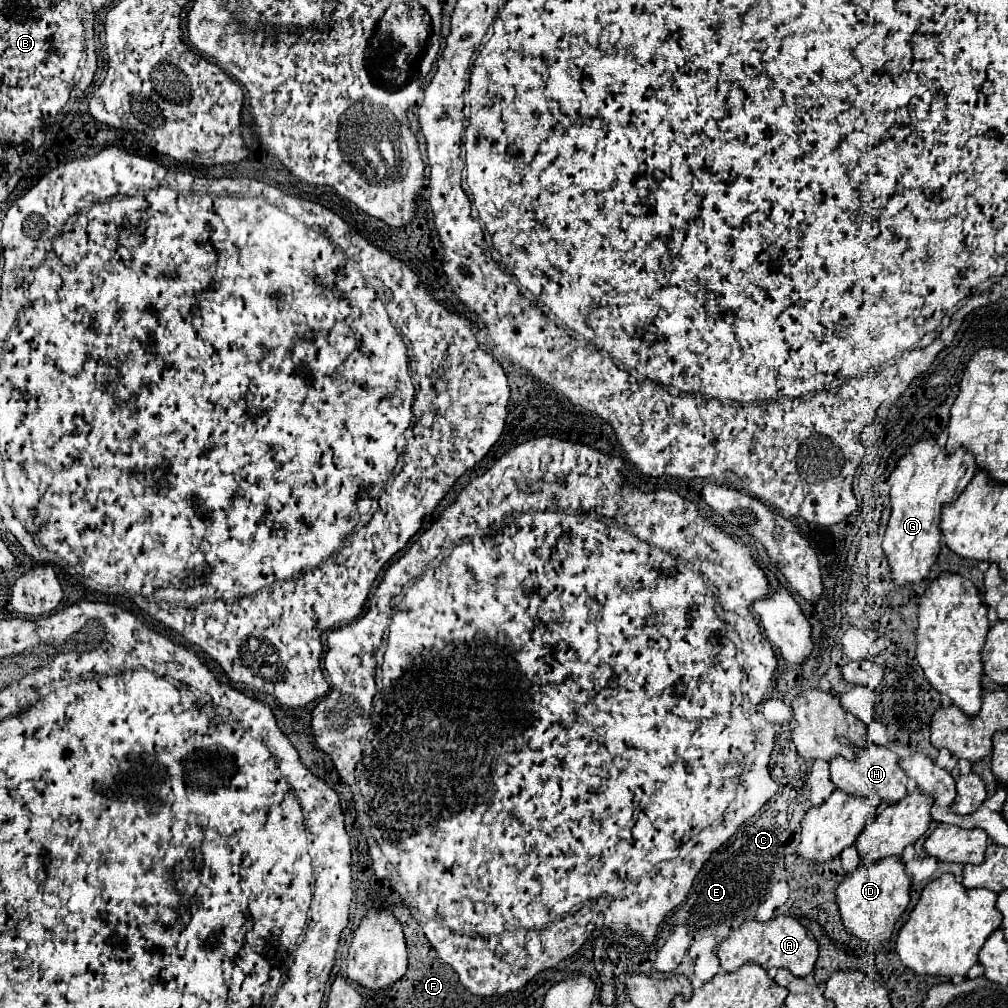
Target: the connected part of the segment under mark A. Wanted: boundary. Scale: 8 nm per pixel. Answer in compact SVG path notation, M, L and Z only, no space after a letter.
M776 916L768 922L746 920L738 928L734 928L728 938L724 938L718 946L720 966L726 972L738 970L746 962L756 962L762 968L788 968L794 976L808 976L814 970L814 962L818 958L818 944L806 928L792 916Z

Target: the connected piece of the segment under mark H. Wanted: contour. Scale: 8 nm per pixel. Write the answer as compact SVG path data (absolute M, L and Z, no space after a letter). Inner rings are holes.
M866 744L860 750L856 750L856 760L844 760L844 758L832 758L830 762L832 782L836 788L848 792L848 794L864 794L864 796L880 796L884 804L892 804L906 796L906 782L908 776L898 764L896 752L892 752L886 746L880 744Z

